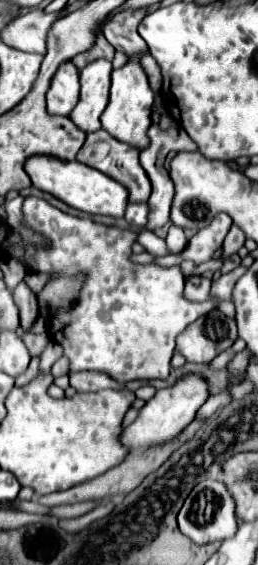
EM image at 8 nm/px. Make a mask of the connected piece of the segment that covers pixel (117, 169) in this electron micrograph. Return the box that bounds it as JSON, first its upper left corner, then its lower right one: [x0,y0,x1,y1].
[77,130,151,202]

